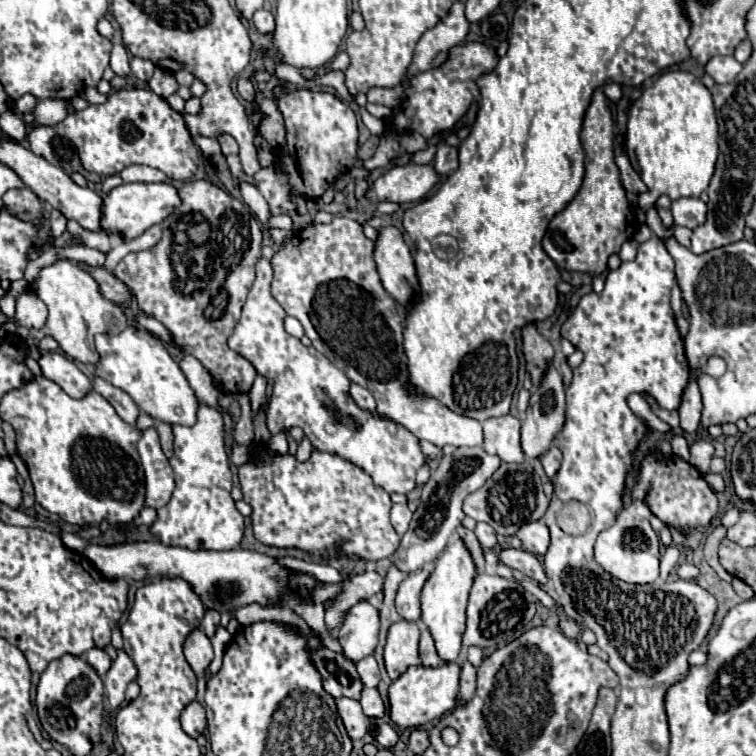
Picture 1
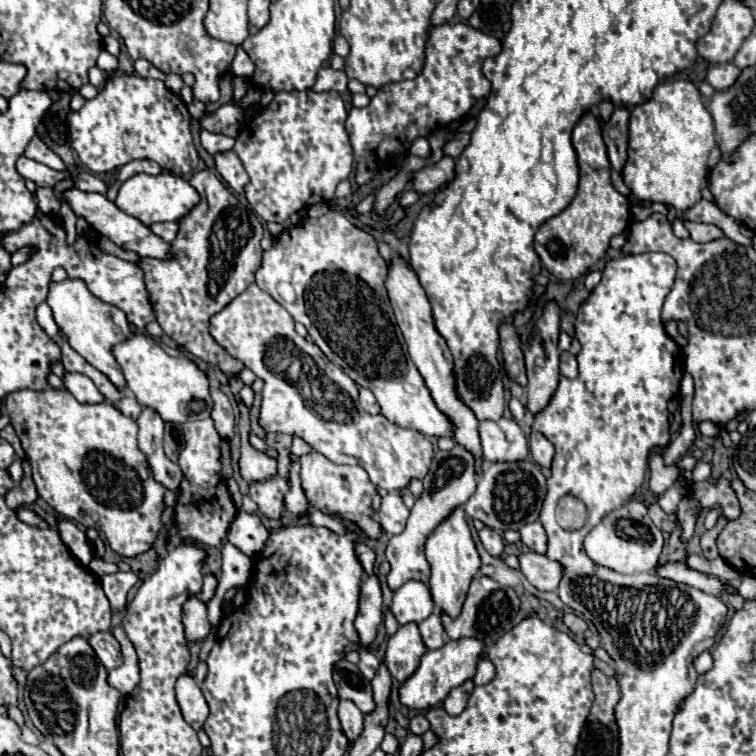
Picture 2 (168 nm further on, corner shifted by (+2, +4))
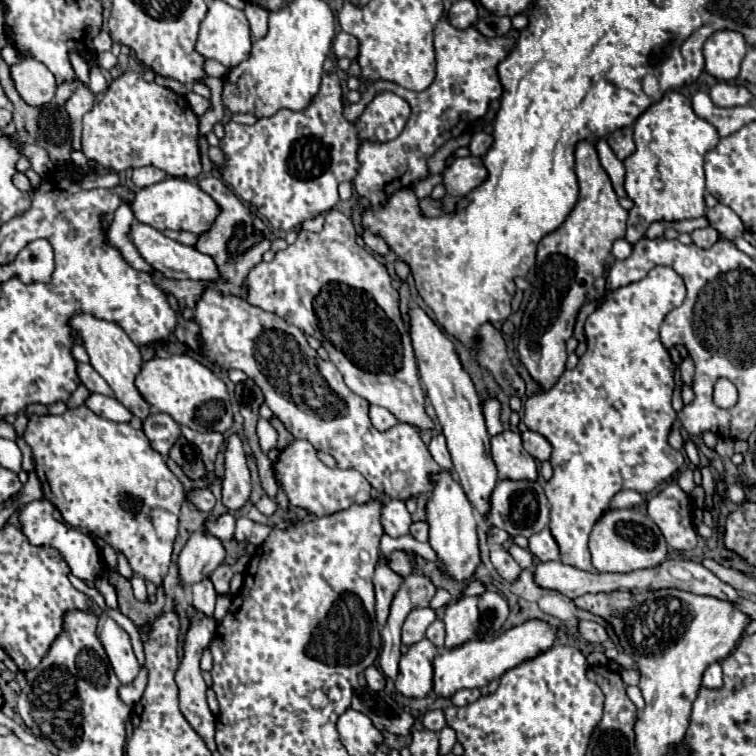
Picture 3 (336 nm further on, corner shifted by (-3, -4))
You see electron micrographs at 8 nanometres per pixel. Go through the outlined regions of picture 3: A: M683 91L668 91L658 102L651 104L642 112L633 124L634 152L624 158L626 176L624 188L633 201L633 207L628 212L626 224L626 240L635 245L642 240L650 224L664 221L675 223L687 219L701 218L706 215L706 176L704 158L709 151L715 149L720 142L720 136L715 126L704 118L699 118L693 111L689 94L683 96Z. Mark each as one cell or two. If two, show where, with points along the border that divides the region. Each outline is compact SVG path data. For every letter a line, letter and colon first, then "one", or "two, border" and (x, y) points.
A: one

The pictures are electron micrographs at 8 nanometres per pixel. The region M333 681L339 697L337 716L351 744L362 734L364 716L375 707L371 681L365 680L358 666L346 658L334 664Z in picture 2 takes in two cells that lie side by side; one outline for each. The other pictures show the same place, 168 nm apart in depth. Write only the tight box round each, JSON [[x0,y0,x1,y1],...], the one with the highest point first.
[[333,658,375,715],[337,699,364,744]]

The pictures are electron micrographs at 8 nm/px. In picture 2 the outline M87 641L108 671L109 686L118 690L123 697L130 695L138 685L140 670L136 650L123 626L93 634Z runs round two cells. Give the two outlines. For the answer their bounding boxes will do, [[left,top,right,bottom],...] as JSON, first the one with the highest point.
[[107,625,140,697],[87,631,123,671]]

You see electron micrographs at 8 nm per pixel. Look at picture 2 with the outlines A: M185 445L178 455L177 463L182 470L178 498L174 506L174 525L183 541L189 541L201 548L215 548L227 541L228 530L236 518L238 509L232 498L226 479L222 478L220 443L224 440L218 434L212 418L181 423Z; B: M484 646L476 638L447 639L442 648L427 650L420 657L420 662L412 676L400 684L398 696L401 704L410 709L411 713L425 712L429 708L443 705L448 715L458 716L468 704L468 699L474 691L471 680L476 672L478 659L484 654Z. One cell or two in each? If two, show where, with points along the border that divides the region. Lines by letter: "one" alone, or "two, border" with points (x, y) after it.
A: one
B: two, border (470, 679), (468, 678), (458, 685), (443, 700), (443, 704)

